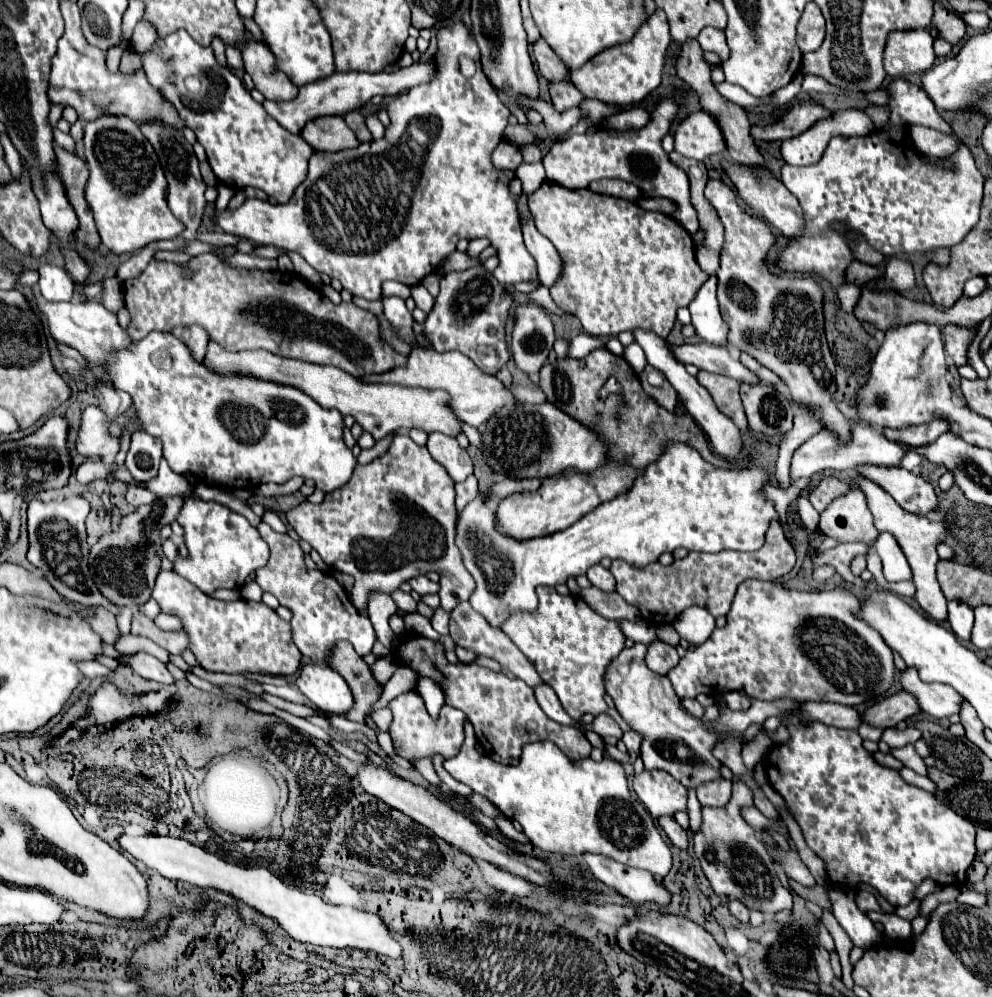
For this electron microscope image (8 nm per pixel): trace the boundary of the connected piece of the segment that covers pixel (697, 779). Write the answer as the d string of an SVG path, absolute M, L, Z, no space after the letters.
M645 644L625 648L609 666L607 676L607 694L613 698L619 714L625 718L631 730L643 738L639 754L645 770L663 770L679 780L685 788L697 788L705 782L721 778L723 764L713 756L713 748L729 736L725 732L711 732L703 728L701 720L695 720L693 714L685 712L669 678L659 676L645 666L645 654Z

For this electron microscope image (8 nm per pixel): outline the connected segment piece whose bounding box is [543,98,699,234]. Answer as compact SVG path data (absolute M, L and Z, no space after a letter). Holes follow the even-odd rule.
M675 98L659 102L655 112L651 114L651 120L645 128L641 130L599 130L593 136L571 136L565 142L551 144L549 152L543 158L543 166L547 170L547 178L551 182L557 182L567 188L587 188L589 182L601 180L601 178L621 178L625 182L631 182L643 190L645 196L659 196L659 198L669 198L675 202L677 212L673 218L691 234L697 232L697 212L691 204L691 194L689 194L689 178L687 174L679 168L673 166L669 160L667 152L661 148L661 138L667 134L671 120L677 114L679 102ZM623 134L629 136L629 140L623 140Z

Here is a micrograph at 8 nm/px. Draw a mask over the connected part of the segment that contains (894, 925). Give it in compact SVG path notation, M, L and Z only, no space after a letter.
M867 912L873 922L885 924L885 936L893 940L905 940L911 936L911 922L899 918L897 914L883 914L883 912Z

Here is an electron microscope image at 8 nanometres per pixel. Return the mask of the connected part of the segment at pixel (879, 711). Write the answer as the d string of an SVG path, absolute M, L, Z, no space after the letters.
M897 692L865 708L859 714L859 718L863 724L883 730L883 728L897 726L901 720L907 720L909 716L915 716L917 712L919 712L917 700L913 700L913 696L907 696L907 692Z

